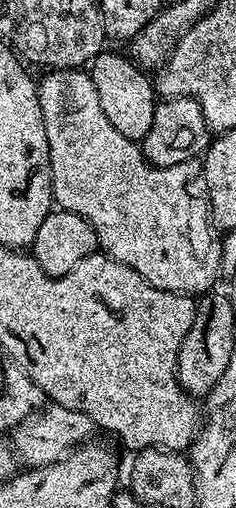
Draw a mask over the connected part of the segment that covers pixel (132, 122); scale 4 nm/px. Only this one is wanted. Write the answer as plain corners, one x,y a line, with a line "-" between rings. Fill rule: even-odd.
101,51
90,62
90,76
94,87
98,91
98,103
110,119
110,123
122,135
132,141
143,142
146,131
154,119
154,111
158,104
157,94
154,92
153,82
147,77
145,70
137,65
135,60
123,57
120,53

